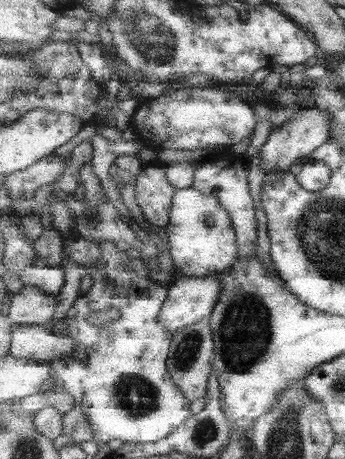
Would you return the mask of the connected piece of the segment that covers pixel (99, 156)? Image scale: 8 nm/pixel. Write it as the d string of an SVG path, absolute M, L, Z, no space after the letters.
M97 133L88 140L91 145L94 156L91 161L93 171L99 177L102 183L102 190L109 197L109 201L114 203L121 213L121 219L131 225L131 219L126 207L121 201L121 196L115 190L115 184L109 176L109 169L115 167L116 161L121 155L137 154L137 151L143 149L143 146L135 142L128 135L124 139L111 141L101 134Z

